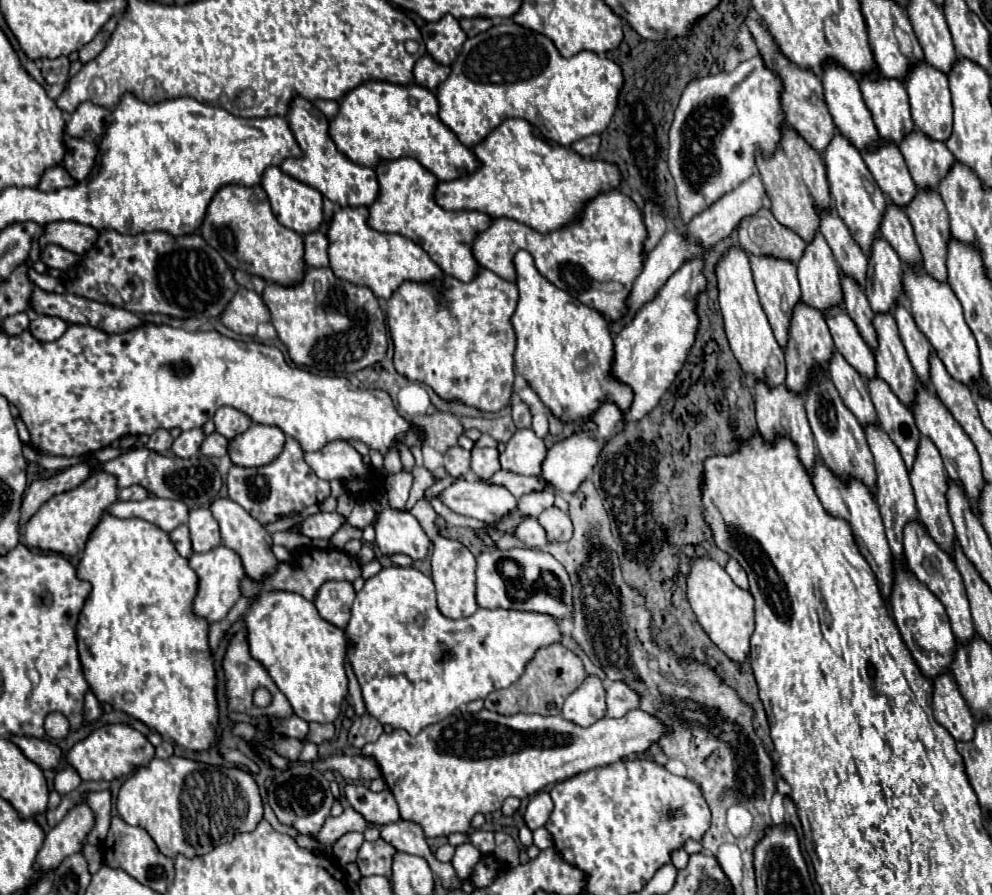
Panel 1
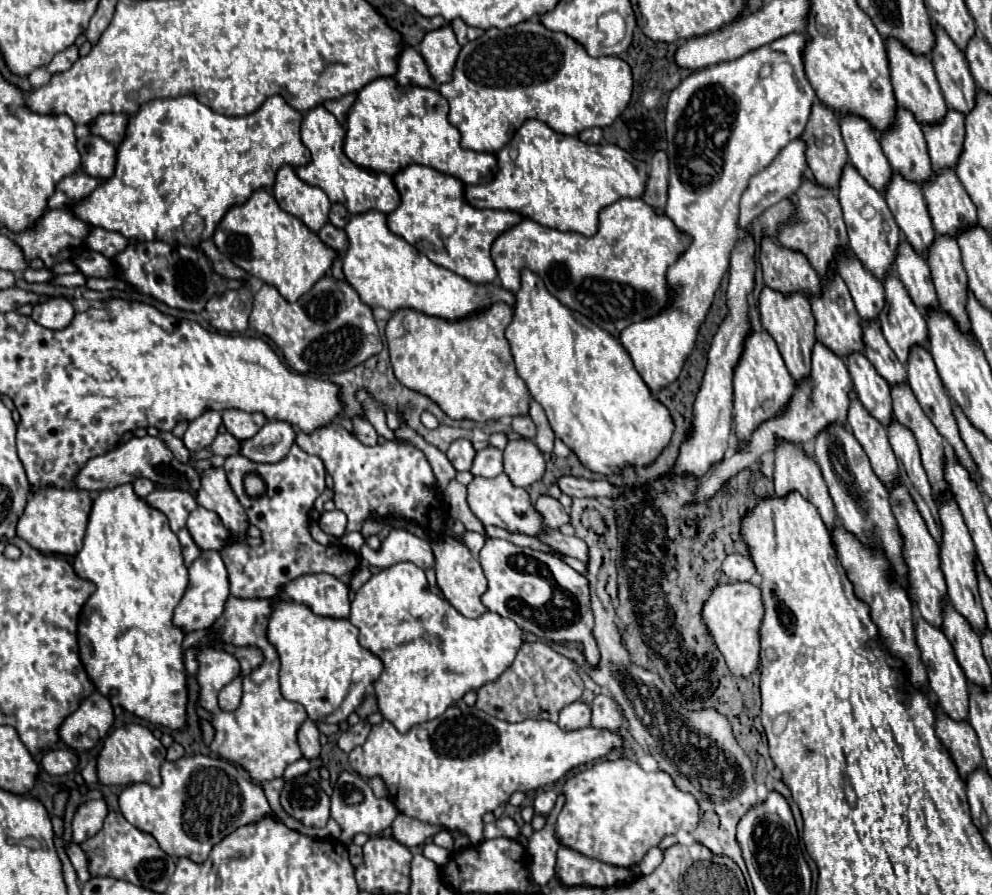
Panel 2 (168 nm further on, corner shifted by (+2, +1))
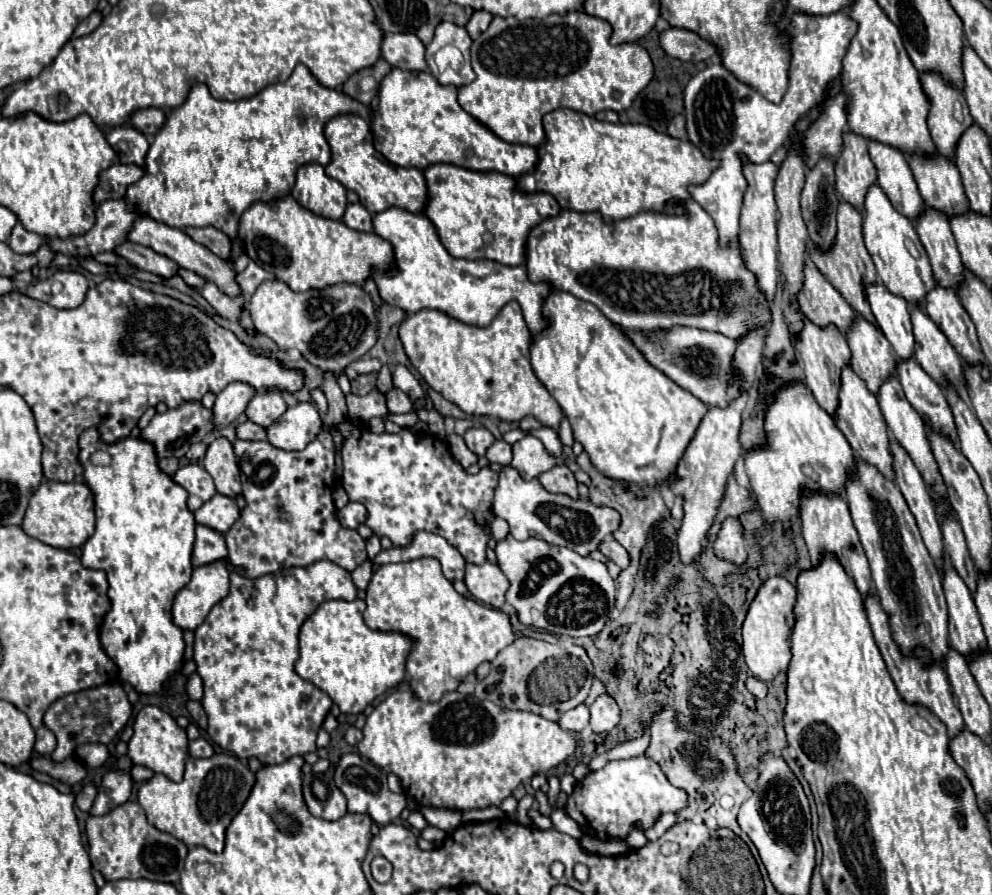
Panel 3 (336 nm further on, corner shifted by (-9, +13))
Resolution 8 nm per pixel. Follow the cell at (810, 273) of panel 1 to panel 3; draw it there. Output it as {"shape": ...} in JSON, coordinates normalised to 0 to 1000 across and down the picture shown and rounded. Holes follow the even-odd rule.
{"shape":[[[863,351],[859,369],[855,369],[853,382],[859,393],[861,416],[875,429],[877,438],[883,440],[887,429],[901,416],[905,400],[899,387],[895,387],[891,373],[867,351]]]}

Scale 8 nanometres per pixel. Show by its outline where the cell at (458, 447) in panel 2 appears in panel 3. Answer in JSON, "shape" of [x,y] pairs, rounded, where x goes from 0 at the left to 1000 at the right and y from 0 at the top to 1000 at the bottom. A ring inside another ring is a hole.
{"shape":[[[482,476],[482,478],[472,478],[470,485],[468,485],[468,494],[470,498],[480,507],[480,509],[488,509],[492,498],[498,494],[498,487],[488,478],[488,476]]]}

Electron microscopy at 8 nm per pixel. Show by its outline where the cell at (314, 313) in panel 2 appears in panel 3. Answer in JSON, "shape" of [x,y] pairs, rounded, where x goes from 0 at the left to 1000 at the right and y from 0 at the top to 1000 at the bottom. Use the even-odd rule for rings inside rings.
{"shape":[[[268,313],[252,333],[252,353],[260,371],[272,375],[284,391],[298,389],[325,413],[347,413],[379,384],[381,349],[371,326],[359,317],[337,317],[323,324],[296,326],[284,313]]]}

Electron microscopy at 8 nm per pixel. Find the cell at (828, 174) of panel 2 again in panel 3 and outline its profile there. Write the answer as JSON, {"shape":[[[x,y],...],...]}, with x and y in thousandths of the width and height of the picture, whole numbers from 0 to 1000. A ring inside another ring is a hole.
{"shape":[[[851,147],[851,165],[841,185],[843,212],[849,223],[869,235],[871,217],[883,203],[883,188],[875,174],[873,156],[861,147]]]}

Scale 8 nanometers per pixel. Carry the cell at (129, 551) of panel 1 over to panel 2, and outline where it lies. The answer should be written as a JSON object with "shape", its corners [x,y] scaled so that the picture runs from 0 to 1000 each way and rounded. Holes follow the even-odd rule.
{"shape":[[[132,541],[102,547],[94,559],[84,612],[78,617],[74,635],[80,646],[98,655],[86,673],[80,691],[80,733],[98,771],[110,782],[116,780],[122,791],[144,804],[174,816],[184,813],[189,800],[189,755],[182,726],[184,706],[174,699],[172,691],[189,657],[189,635],[168,577],[140,556]]]}

